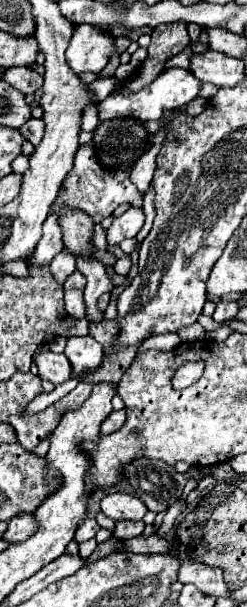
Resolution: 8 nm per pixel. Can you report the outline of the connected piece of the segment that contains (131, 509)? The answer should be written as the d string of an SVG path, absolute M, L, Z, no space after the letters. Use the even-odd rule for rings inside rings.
M111 493L107 497L101 499L101 511L119 521L119 519L131 519L131 521L139 521L143 519L143 515L147 513L147 507L143 501L139 501L133 495L127 493Z

